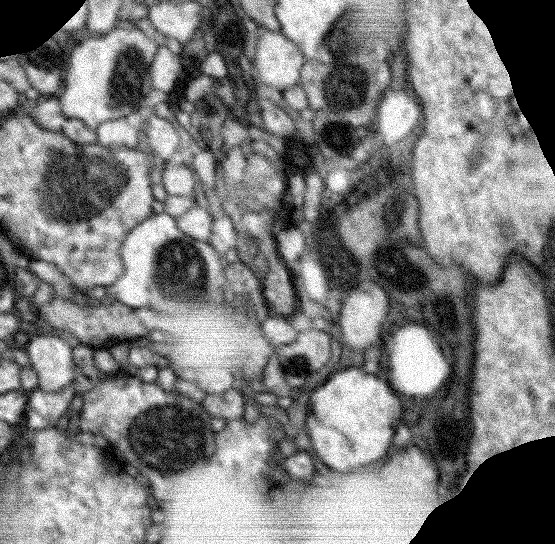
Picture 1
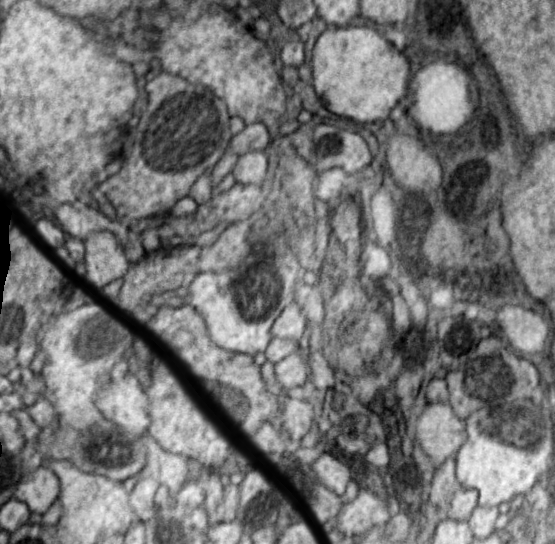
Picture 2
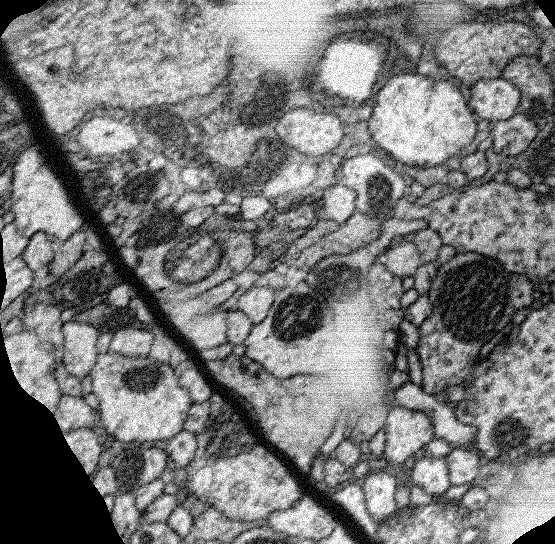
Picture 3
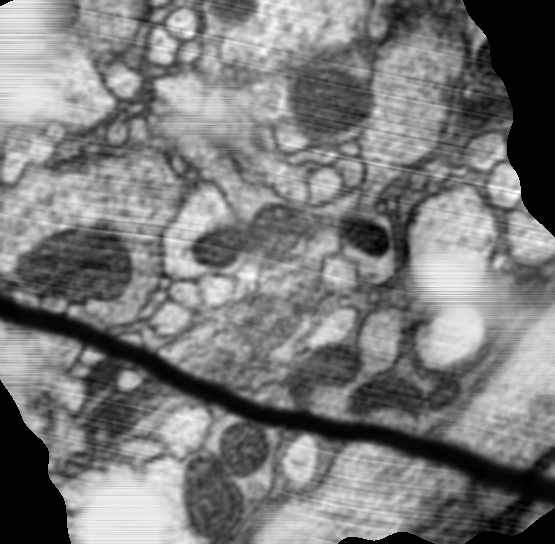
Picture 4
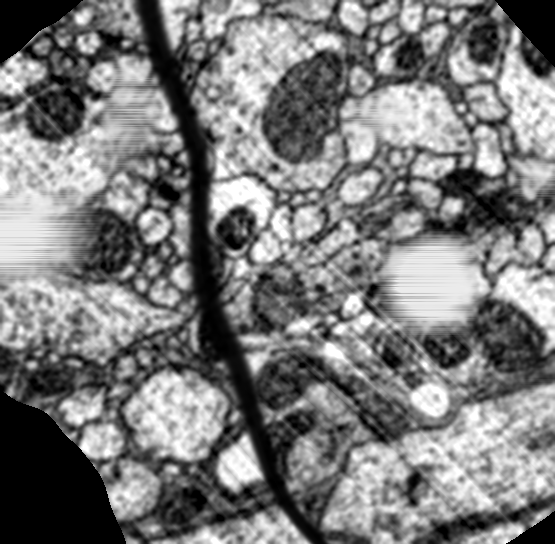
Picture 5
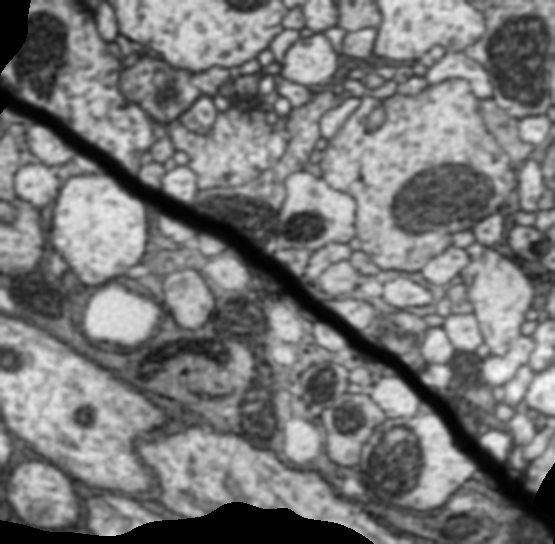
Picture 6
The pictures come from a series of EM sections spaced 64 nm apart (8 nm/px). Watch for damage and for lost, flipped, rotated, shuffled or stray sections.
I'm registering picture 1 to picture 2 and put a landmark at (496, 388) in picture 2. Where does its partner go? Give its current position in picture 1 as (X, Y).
(347, 76)

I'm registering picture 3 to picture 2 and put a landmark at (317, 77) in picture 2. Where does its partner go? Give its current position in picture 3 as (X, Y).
(444, 156)

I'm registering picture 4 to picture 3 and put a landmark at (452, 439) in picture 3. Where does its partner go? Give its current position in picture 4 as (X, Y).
(201, 47)

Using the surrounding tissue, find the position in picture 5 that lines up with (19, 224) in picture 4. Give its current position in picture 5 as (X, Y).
(293, 37)

